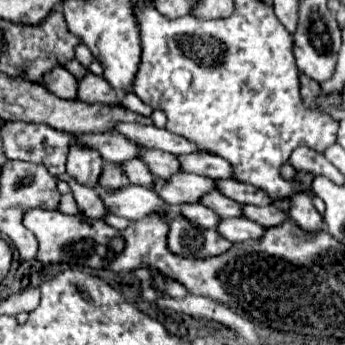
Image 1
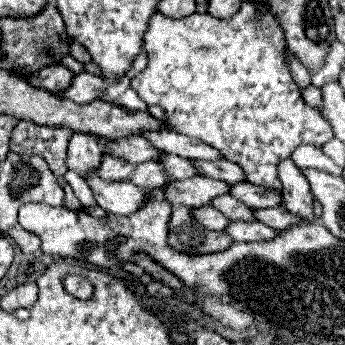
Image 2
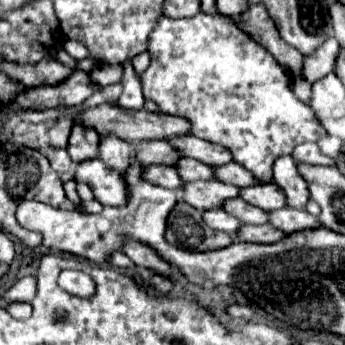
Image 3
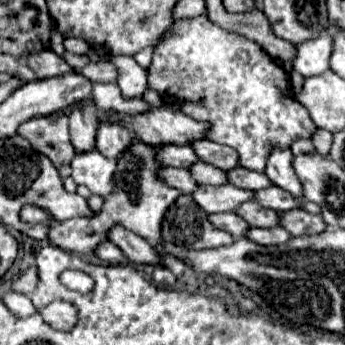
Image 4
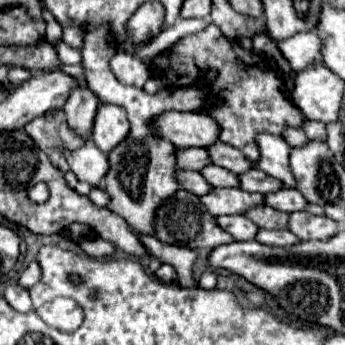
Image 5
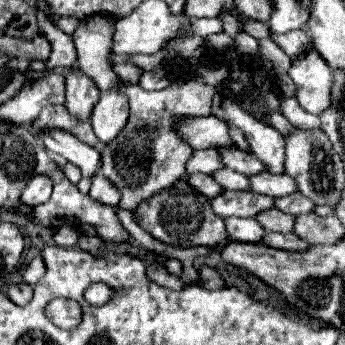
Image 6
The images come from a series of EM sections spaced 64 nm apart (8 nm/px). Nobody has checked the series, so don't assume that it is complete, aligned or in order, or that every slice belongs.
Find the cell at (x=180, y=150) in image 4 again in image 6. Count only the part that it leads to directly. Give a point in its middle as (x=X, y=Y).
(x=205, y=161)

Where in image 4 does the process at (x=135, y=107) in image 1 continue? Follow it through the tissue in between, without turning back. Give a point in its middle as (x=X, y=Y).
(x=133, y=79)

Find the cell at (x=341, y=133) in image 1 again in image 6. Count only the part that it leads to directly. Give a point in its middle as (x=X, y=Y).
(x=311, y=74)

